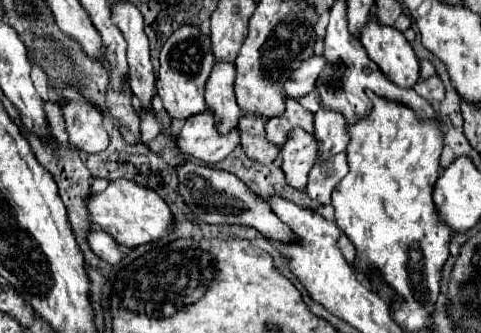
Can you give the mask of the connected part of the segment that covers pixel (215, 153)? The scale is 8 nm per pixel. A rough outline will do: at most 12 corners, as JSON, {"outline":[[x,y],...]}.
{"outline":[[213,112],[185,120],[177,144],[207,164],[241,144],[237,126],[217,132]]}

